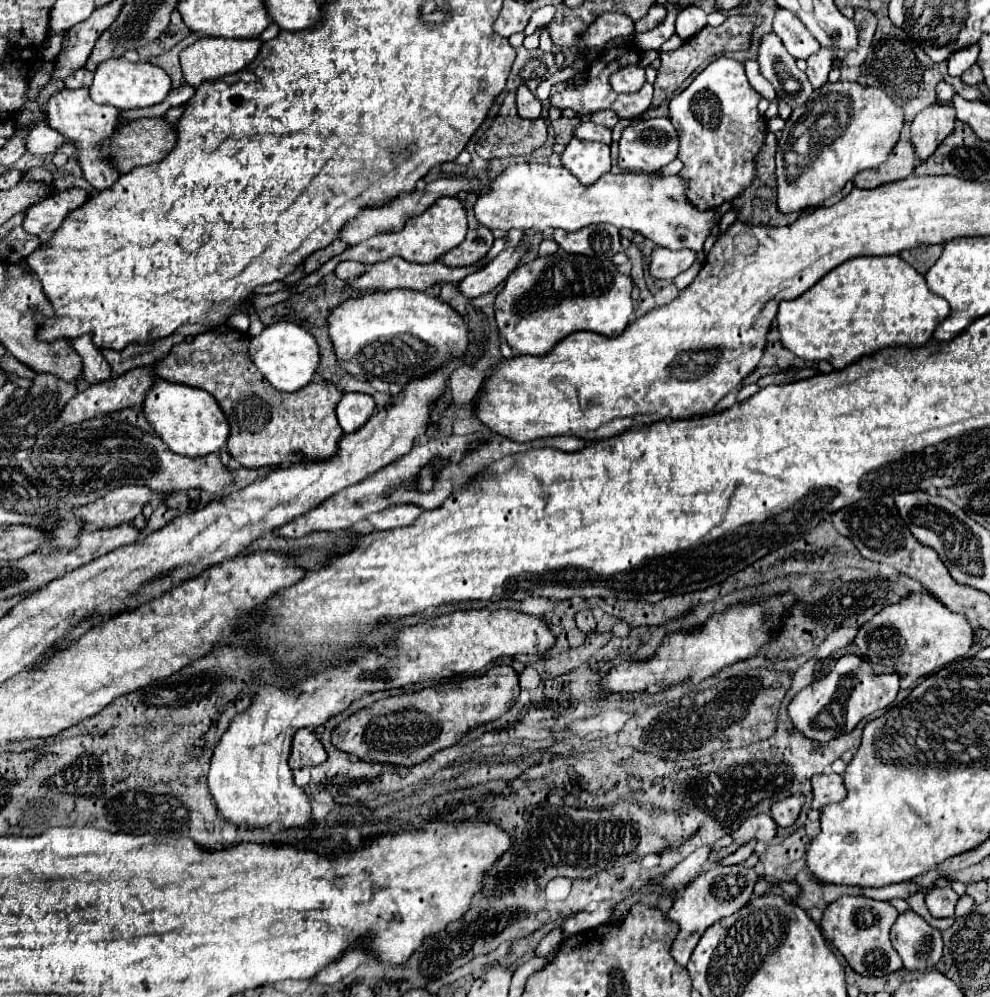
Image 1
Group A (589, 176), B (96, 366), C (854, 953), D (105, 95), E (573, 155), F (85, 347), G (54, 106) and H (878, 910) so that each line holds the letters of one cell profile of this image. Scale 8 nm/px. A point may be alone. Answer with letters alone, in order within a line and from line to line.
A E
B F
C H
D
G

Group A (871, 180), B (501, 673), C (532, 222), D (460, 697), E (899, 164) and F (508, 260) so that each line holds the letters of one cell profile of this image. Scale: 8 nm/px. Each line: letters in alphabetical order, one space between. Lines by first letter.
A E
B D
C
F

